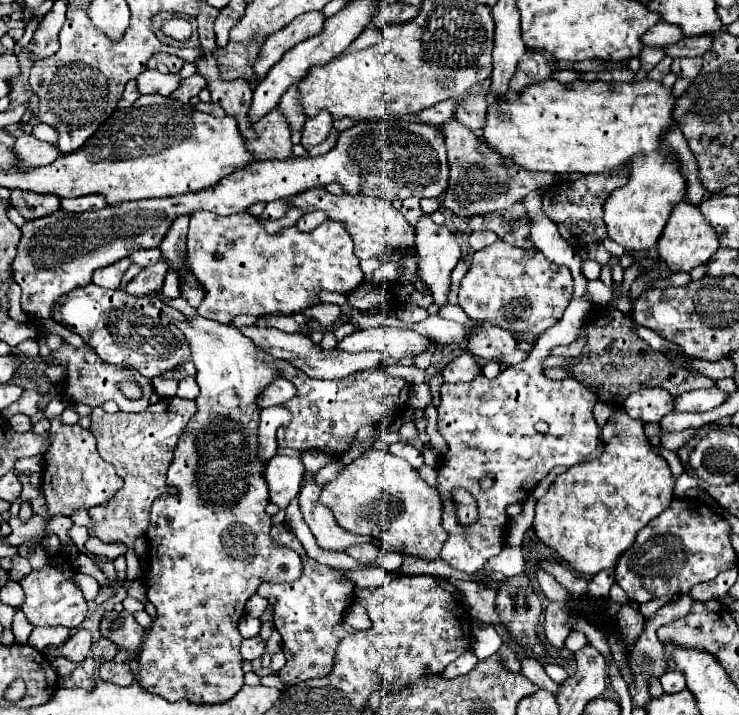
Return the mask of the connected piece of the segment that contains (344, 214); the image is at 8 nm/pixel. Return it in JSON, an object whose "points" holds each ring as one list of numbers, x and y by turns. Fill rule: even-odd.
{"points":[[309,189,309,193,299,193,297,197,291,197,289,201,295,207,301,207,305,213,323,209,327,211,329,219,345,223,355,243,355,253,359,259,383,257,387,253,403,253,403,255,417,253,413,225,409,225,405,217,389,201,381,197,361,197,361,195,347,195,347,193,337,197,337,195,327,193,325,189]]}

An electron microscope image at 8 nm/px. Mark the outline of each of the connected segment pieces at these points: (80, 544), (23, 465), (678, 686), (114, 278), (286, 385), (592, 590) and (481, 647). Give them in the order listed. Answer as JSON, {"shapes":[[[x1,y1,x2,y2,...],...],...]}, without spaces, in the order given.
{"shapes":[[[73,525,69,530,69,535,73,539,73,542,78,547,80,553,87,553,85,543,89,538,88,530,84,526]],[[31,457,31,459,21,459,15,465,15,471,19,473,39,473,43,469,43,457]],[[669,671,661,677,661,685,663,685,663,691,667,695,679,693,685,689,685,675,681,671]],[[125,257,121,261,117,261,115,265,107,265,107,267,97,269,93,273,93,283,107,287,107,289,117,289,121,283,121,277,129,269,129,265,131,265,131,261,129,261,129,257]],[[279,377,277,381,273,381,273,385,269,385,269,389,265,393,261,393,261,407,269,407,269,405,281,405,287,403,289,399,293,399,293,395,297,393,297,389,293,387,291,381,287,381,285,377]],[[603,569,601,573,591,577,589,583,589,595,593,597,609,597,609,589,613,585,613,569]],[[483,625,483,627,473,629,473,651,479,661,485,661,493,653,497,653,497,649,503,643,499,633,495,631,495,627,491,627,491,625]]]}

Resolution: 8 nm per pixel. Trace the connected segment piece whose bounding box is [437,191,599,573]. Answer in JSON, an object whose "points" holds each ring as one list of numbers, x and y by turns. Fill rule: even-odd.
{"points":[[537,191,529,193,523,199,523,205,531,219,533,245,541,249,541,253,549,261,567,265,571,269,575,279,575,293,563,317,539,337,525,361,515,367,503,369,495,379,479,375,469,383,441,385,437,429,449,445,449,457,439,463,437,473,437,485,445,501,443,527,449,535,441,549,441,559,465,573,477,573,489,557,497,555,503,549,503,531,509,525,509,517,505,513,507,505,523,503,531,495,535,485,543,477,547,477,555,465,569,467,581,463,599,445,599,425,593,415,593,407,599,397,575,379,545,379,541,367,541,361,549,355,549,349,553,349,555,345,569,345,577,339,585,313,593,307,593,301,587,293,585,277,581,273,581,257,561,237,557,225,545,215,541,195],[539,421,549,425,547,433,535,431,535,423],[483,475,493,475,495,479,493,487,487,491,479,487,479,479],[453,489,467,489,471,495,475,495,479,519,473,525,459,525,457,507,451,499]]}

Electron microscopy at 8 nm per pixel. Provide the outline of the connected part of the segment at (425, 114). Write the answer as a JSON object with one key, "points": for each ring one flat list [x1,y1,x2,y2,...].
{"points":[[437,103,421,113,417,113,417,121,421,123,431,123,431,125,439,125,439,123,445,123,447,117,453,117,453,113,447,113,447,111,453,111,451,107,445,107,445,103]]}

